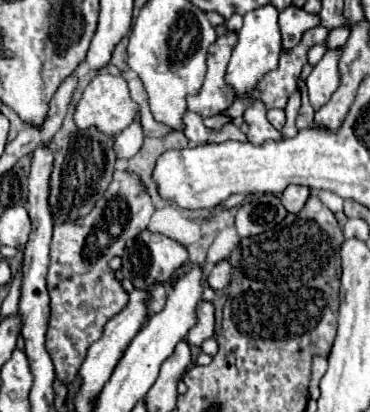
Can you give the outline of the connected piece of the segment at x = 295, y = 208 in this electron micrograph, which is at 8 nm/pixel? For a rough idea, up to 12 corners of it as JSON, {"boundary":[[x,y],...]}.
{"boundary":[[288,186],[282,204],[288,212],[300,212],[310,196],[306,186]]}

